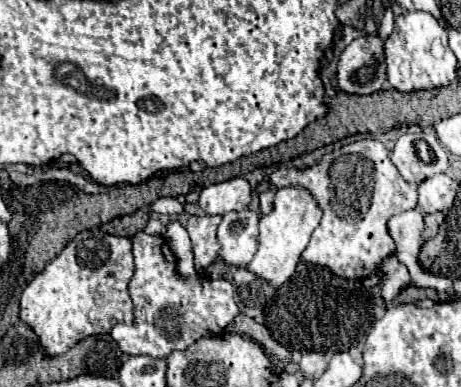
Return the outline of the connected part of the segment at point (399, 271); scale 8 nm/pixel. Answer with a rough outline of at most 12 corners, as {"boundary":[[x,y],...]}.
{"boundary":[[395,256],[383,260],[387,283],[381,288],[386,302],[407,286],[411,276]]}

